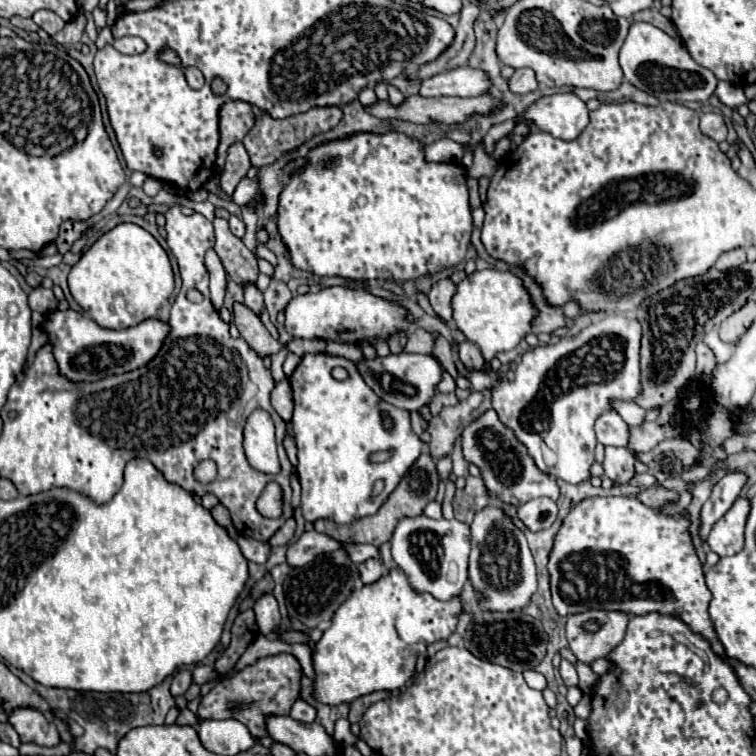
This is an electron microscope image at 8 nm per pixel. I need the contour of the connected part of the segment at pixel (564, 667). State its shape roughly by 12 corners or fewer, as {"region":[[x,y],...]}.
{"region":[[563,659],[559,673],[567,687],[577,687],[573,663]]}

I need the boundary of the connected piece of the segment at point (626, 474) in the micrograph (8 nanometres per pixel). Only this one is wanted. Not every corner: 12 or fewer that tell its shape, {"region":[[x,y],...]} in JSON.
{"region":[[605,447],[603,469],[615,483],[635,475],[633,453]]}

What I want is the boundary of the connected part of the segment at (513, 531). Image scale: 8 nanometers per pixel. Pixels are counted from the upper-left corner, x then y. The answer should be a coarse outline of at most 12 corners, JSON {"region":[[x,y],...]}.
{"region":[[475,513],[469,577],[481,609],[525,607],[537,589],[523,531]]}

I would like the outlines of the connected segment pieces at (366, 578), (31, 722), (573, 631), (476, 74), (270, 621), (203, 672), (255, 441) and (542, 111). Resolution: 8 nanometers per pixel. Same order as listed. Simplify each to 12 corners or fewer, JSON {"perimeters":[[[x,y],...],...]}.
{"perimeters":[[[377,559],[359,565],[363,583],[377,581],[383,567]],[[15,709],[9,723],[21,743],[55,747],[55,721],[35,709]],[[625,611],[567,619],[573,655],[591,665],[625,637]],[[457,67],[421,81],[423,97],[477,97],[485,71]],[[273,593],[261,595],[253,611],[263,635],[279,627],[281,615]],[[209,665],[193,669],[193,681],[203,685],[215,677]],[[255,409],[243,447],[251,467],[279,473],[273,419]],[[557,93],[525,111],[541,131],[571,141],[589,123],[587,105]]]}

